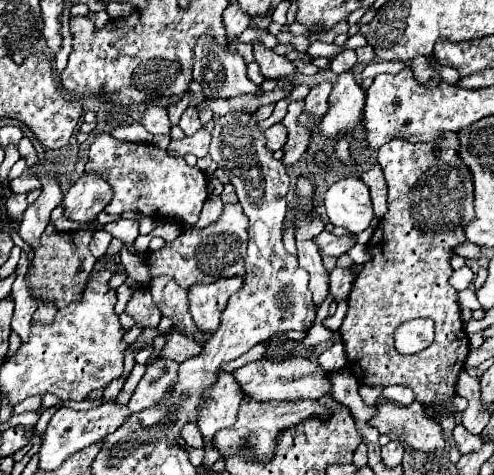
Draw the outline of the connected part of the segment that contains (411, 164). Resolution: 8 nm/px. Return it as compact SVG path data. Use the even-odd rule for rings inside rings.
M447 132L441 142L427 142L427 144L411 144L401 138L395 138L379 148L377 162L383 168L389 186L387 196L389 210L381 218L371 242L367 244L371 260L363 264L361 274L353 282L351 294L347 298L349 304L347 314L339 328L349 360L349 370L361 384L369 386L405 384L415 392L415 400L421 402L431 412L439 412L441 406L453 400L457 374L461 372L465 358L469 354L469 338L459 316L461 308L457 302L457 290L449 284L449 276L453 274L449 260L453 256L453 250L467 240L463 228L469 222L473 222L475 214L473 178L465 162L461 162L461 156L449 154L449 140L457 140L457 134ZM419 316L433 318L435 340L429 348L411 356L403 356L395 350L393 334L403 322Z

